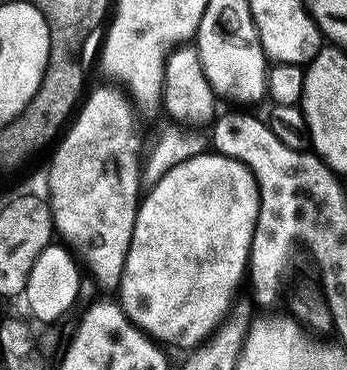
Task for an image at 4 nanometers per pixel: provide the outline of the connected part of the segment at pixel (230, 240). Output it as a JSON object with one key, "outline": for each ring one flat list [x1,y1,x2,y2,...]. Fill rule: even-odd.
{"outline":[[205,151,172,167,159,182,156,182,148,192,141,198,136,215,136,223,132,231,132,243,128,247,128,259,124,263,124,275,122,284,116,290,117,300,122,310,126,312,126,318,138,329,142,330,147,337,161,343,163,346,175,345,181,351,189,351,202,344,223,321,229,313,231,305,239,296,238,284,244,281,248,273,248,262,250,260,250,244,258,218,258,184,250,174,250,168,231,157,225,157,222,153]]}

